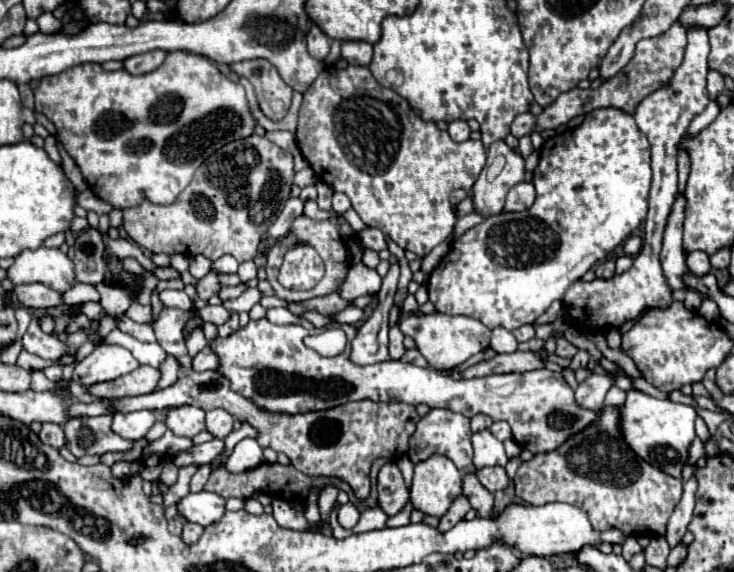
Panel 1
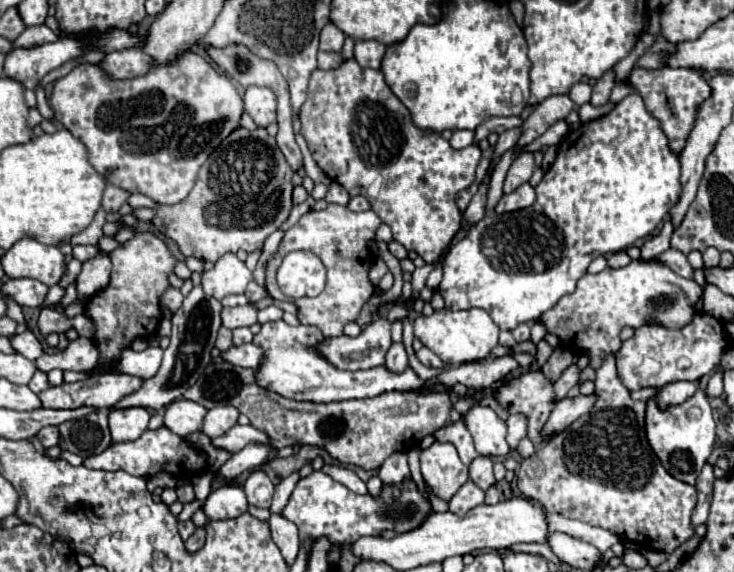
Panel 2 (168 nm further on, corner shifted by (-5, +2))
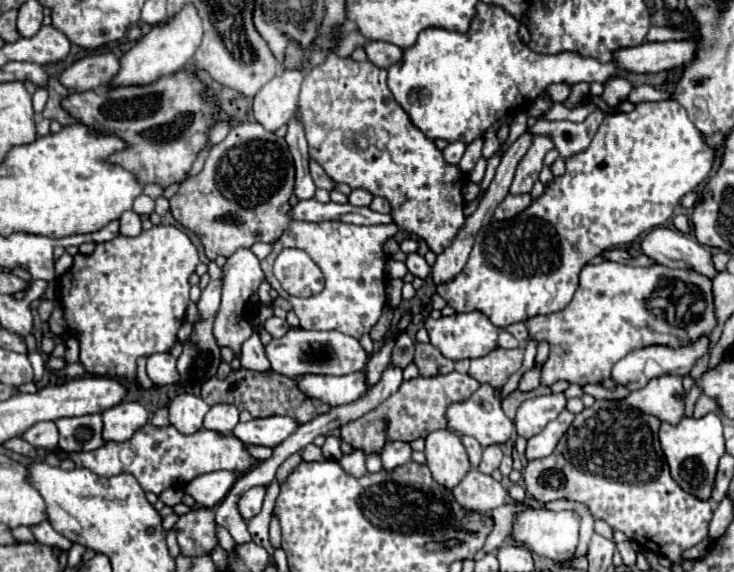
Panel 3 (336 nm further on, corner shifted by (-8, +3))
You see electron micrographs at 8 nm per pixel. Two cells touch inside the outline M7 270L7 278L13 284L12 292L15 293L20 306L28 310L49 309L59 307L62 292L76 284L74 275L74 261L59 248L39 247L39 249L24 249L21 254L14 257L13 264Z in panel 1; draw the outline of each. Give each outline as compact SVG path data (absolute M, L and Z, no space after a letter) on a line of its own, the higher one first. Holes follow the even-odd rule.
M59 248L24 249L6 270L13 286L43 283L55 291L64 292L76 284L74 261Z
M43 283L14 285L12 292L17 296L19 305L28 310L44 310L59 307L63 303L62 292L46 287Z

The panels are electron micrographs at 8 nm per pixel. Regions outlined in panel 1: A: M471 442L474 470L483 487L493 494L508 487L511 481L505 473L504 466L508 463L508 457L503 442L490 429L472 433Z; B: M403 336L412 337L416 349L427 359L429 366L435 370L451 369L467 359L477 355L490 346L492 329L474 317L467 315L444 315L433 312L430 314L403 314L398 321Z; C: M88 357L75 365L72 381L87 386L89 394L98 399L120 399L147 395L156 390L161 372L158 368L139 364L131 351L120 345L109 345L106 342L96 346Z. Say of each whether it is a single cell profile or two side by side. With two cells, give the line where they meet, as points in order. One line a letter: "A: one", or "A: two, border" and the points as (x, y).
A: two, border (503, 466), (494, 464), (474, 469)
B: one
C: two, border (140, 365), (126, 374), (121, 374), (110, 380), (94, 382), (87, 387)

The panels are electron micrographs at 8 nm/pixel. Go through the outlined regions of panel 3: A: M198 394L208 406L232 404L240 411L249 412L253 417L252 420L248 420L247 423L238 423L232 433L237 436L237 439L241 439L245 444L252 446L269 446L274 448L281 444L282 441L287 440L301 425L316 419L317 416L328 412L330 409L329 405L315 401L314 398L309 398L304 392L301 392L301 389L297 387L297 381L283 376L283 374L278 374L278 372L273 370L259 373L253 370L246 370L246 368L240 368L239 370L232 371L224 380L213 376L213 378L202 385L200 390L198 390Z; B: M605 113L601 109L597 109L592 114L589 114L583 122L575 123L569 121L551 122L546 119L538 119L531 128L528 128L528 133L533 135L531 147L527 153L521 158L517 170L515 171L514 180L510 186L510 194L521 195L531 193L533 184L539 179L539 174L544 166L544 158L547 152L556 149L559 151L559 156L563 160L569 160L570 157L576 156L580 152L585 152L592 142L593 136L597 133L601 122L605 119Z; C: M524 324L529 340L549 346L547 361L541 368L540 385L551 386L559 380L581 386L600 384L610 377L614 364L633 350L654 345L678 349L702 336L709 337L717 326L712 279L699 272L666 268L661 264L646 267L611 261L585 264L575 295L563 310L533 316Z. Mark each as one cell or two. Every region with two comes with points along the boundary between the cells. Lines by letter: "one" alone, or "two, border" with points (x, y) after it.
A: two, border (253, 418), (276, 414), (288, 415), (302, 424)
B: two, border (533, 135), (546, 134), (552, 140), (555, 148)
C: one

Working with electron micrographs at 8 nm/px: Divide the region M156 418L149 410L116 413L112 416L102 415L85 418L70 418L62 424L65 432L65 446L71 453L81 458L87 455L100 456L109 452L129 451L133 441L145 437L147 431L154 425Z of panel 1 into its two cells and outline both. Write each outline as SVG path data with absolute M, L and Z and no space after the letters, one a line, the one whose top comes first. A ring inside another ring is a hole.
M149 410L116 413L112 415L111 430L122 439L138 441L145 437L147 431L154 425L156 418Z
M102 415L85 418L70 418L62 424L65 446L81 458L87 455L100 456L109 452L129 451L132 441L122 439L111 430L112 416Z

